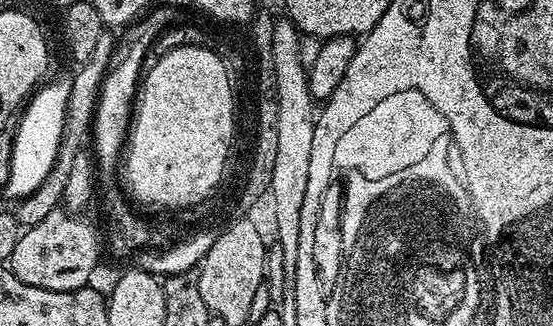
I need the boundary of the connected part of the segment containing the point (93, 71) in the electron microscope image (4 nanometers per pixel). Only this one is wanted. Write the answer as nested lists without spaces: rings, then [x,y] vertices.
[[[104,30],[101,38],[97,41],[97,50],[89,54],[89,58],[78,65],[79,73],[71,76],[72,90],[69,93],[69,102],[65,109],[64,125],[61,128],[60,146],[57,150],[56,161],[48,176],[37,190],[33,190],[31,196],[22,201],[23,205],[17,209],[17,215],[24,225],[30,226],[41,222],[45,214],[53,214],[53,210],[60,207],[65,194],[65,181],[69,179],[70,169],[73,167],[73,160],[80,152],[88,147],[92,139],[92,124],[95,118],[95,108],[98,106],[100,88],[103,84],[103,77],[107,74],[110,66],[110,56],[114,52],[117,41],[116,33],[111,30]]]

